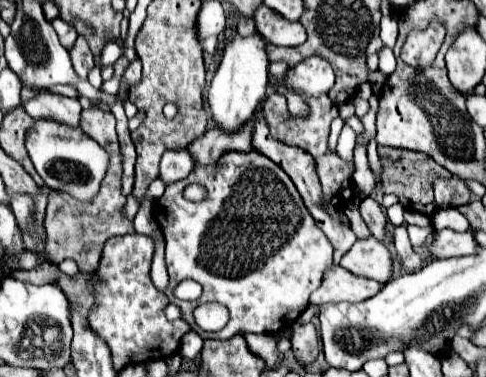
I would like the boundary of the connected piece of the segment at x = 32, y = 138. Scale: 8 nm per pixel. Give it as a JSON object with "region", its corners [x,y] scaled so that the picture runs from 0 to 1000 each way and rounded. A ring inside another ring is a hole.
{"region":[[[72,321],[72,337],[56,353],[56,406],[101,501],[134,507],[163,533],[187,533],[220,459],[224,416],[187,363],[158,337],[134,337],[117,321]]]}

